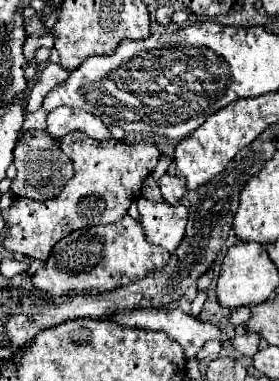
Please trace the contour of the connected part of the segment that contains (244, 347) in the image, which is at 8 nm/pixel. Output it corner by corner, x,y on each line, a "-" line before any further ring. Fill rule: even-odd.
244,333
244,335
234,335
232,337
232,343
234,347
246,355
246,357
252,357
256,351
258,351
258,343
260,343
260,335
254,335
254,333

